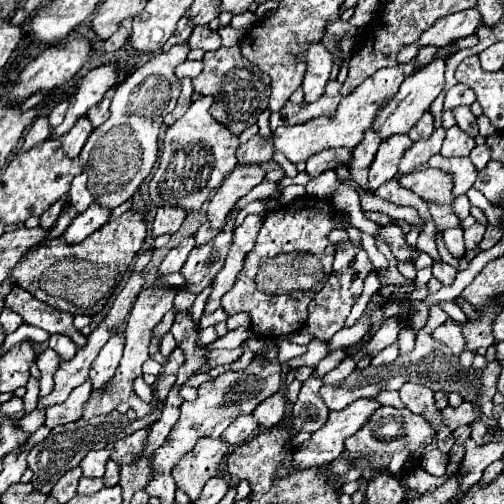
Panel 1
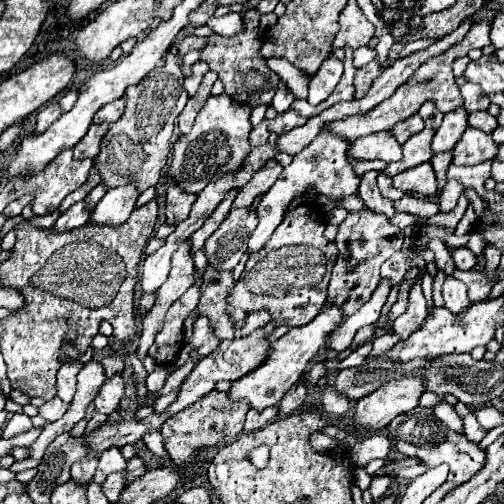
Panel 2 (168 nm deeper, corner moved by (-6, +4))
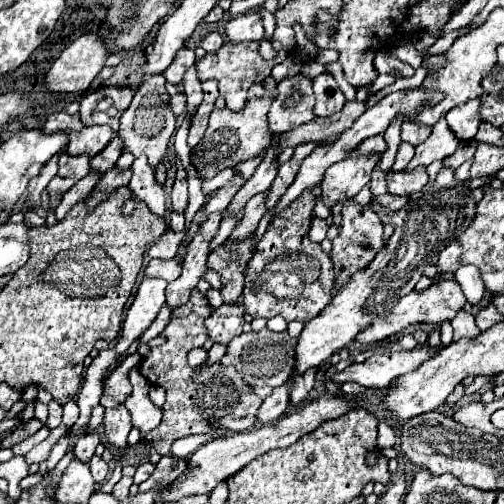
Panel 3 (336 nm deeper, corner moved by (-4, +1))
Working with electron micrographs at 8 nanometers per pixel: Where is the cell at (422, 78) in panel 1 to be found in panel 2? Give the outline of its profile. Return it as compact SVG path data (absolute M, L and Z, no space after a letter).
M392 130L368 134L364 138L358 138L348 148L348 160L362 158L362 160L384 160L384 162L396 162L402 158L402 146L394 138Z

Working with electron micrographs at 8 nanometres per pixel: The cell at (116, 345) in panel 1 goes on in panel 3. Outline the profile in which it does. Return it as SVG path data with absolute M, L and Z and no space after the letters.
M108 409L104 415L104 433L108 443L114 449L124 449L128 445L128 433L132 429L132 421L130 421L130 413L128 409Z

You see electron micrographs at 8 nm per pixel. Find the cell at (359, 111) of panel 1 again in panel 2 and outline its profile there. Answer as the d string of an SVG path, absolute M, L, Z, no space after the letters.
M484 16L480 20L474 22L472 30L464 36L462 42L458 42L456 46L452 46L452 50L446 50L444 54L436 56L436 58L430 58L428 62L424 62L402 86L398 86L394 90L394 94L390 98L386 98L384 102L380 102L378 106L374 106L372 110L368 110L366 114L356 114L356 116L348 116L348 118L342 118L342 120L334 120L334 122L328 122L324 126L324 130L330 130L332 134L336 136L342 136L346 138L348 142L354 142L356 138L360 136L366 136L366 134L374 134L374 132L380 132L380 130L390 130L396 122L400 120L406 120L410 118L412 114L418 112L420 104L424 100L434 100L436 102L436 108L446 114L450 110L456 110L462 106L462 98L460 98L460 90L458 86L454 84L454 74L452 74L452 62L460 56L466 56L468 50L472 48L484 48L490 44L490 20L492 16Z

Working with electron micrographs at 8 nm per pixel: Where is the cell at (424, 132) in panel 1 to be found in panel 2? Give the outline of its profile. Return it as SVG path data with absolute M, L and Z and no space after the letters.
M414 114L414 116L402 120L402 122L398 122L394 126L394 134L396 134L400 144L404 144L404 140L408 140L410 136L414 136L414 134L418 134L422 130L424 130L424 122L422 122L422 118L418 114Z

